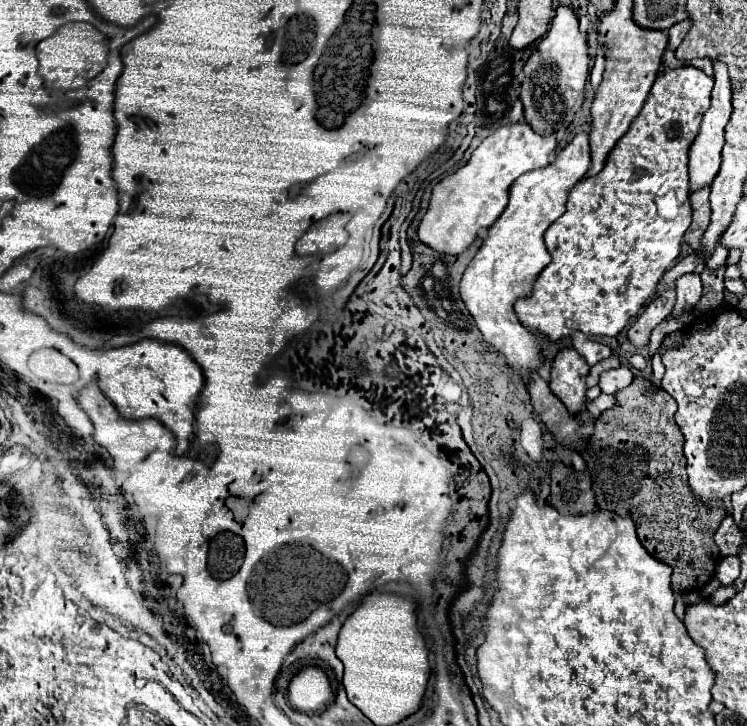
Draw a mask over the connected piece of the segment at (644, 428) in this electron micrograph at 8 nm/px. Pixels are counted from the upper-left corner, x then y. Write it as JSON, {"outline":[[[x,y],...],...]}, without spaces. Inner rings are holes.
{"outline":[[[635,377],[633,383],[615,393],[615,407],[603,411],[595,421],[595,433],[589,441],[587,451],[587,467],[593,479],[593,491],[597,495],[597,507],[615,511],[619,515],[629,515],[637,525],[637,537],[643,547],[655,555],[655,559],[673,567],[671,587],[673,591],[685,593],[691,589],[703,589],[709,579],[715,575],[717,561],[721,559],[719,549],[715,545],[715,531],[719,527],[719,517],[707,517],[707,507],[695,503],[691,497],[687,471],[685,471],[685,455],[683,455],[683,433],[675,423],[675,399],[661,387],[655,387],[645,377]]]}

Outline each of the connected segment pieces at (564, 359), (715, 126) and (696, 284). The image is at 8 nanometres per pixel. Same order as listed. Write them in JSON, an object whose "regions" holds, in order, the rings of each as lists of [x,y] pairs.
{"regions":[[[[567,347],[561,349],[551,367],[551,391],[565,403],[569,413],[577,413],[581,407],[585,407],[585,377],[589,373],[589,365],[581,353]]],[[[719,59],[713,63],[713,79],[715,79],[715,85],[713,85],[713,91],[711,91],[711,107],[703,115],[699,133],[697,133],[697,137],[695,137],[695,141],[691,143],[691,149],[689,149],[689,179],[691,179],[689,185],[691,185],[691,191],[709,185],[715,179],[715,175],[719,173],[723,131],[725,131],[725,125],[729,121],[729,115],[731,115],[731,83],[729,83],[729,77],[727,77],[727,65]]],[[[689,273],[685,277],[679,277],[677,281],[677,303],[671,311],[671,317],[673,319],[679,319],[681,315],[689,313],[695,303],[701,299],[703,295],[703,287],[701,287],[701,279],[699,279],[699,273]]]]}

